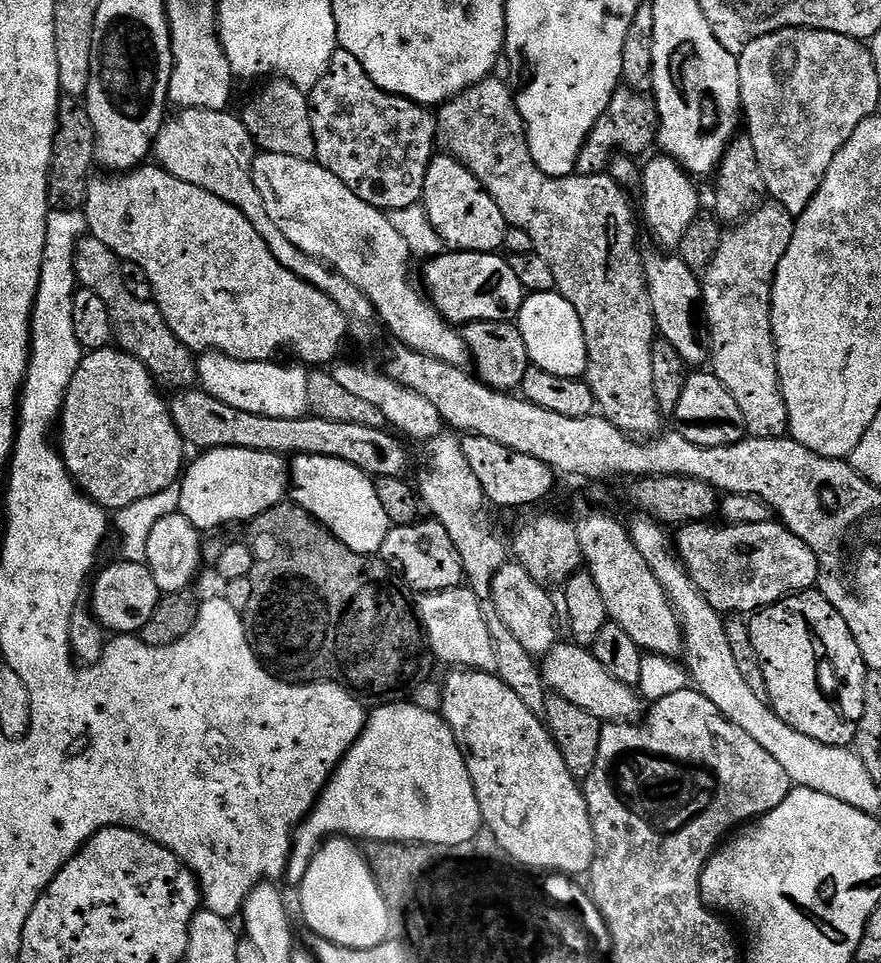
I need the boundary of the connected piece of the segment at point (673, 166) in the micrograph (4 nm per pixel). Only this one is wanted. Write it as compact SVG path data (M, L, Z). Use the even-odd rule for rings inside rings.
M663 154L657 155L657 160L652 160L647 165L643 165L644 183L642 185L642 197L644 196L644 216L642 212L642 220L648 223L648 228L652 231L652 236L657 240L659 247L664 250L679 249L682 238L686 235L686 230L697 217L701 215L700 196L696 193L693 177L689 176L671 156Z

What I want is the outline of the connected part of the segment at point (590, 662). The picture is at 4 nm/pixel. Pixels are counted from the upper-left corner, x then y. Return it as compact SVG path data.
M557 643L543 657L542 675L545 685L555 695L566 698L566 702L574 702L574 706L582 706L586 714L594 714L594 718L602 722L632 722L641 715L641 697L633 689L618 682L618 678L614 678L589 649L581 648L579 644Z

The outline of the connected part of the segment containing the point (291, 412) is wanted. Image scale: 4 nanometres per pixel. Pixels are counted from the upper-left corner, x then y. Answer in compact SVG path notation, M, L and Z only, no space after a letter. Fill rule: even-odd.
M233 360L225 380L220 380L216 388L212 388L210 394L226 406L234 406L234 410L242 410L246 414L265 416L266 418L298 418L309 411L308 406L308 378L309 373L303 367L296 366L296 369L284 369L280 362L265 362L262 360Z

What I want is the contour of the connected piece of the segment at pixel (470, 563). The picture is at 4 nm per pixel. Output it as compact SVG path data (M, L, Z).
M441 434L431 441L430 448L432 448L432 457L428 460L428 472L421 474L420 484L418 483L423 507L431 519L437 520L442 526L446 526L446 534L450 534L450 542L454 542L454 546L462 558L464 575L474 595L481 602L491 601L494 578L498 574L498 570L510 560L509 545L506 540L504 544L503 538L492 529L492 520L484 513L484 508L486 509L484 491L478 482L478 478L474 478L474 474L466 462L461 437L456 434Z

